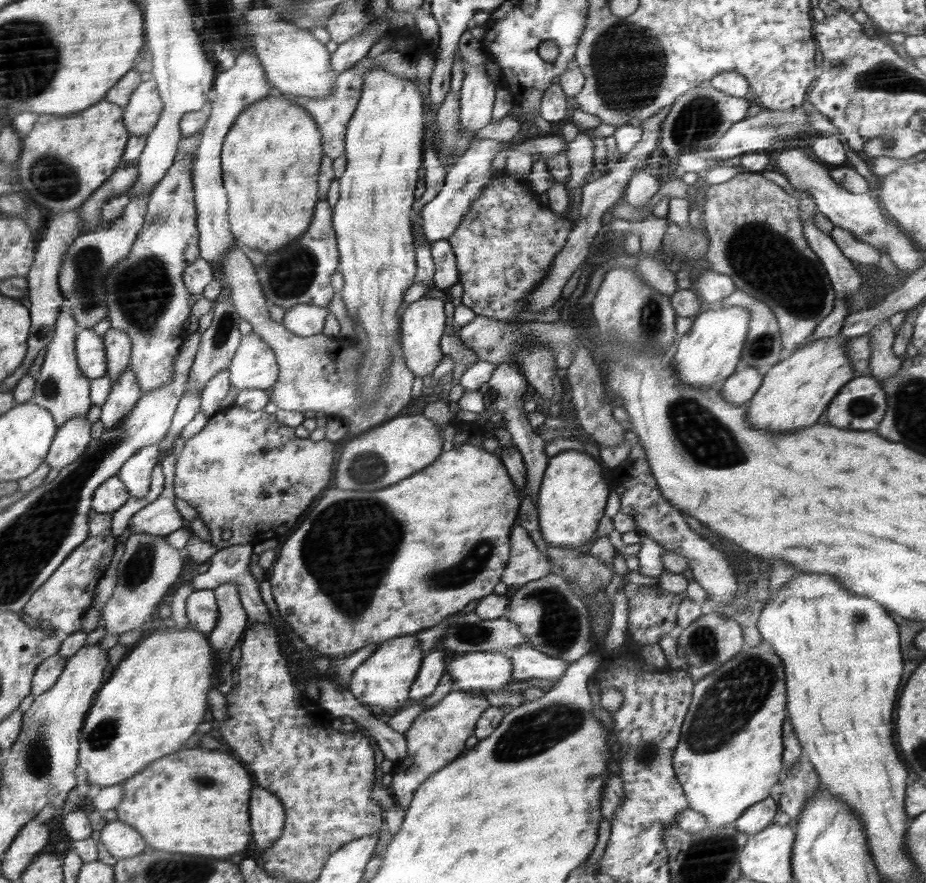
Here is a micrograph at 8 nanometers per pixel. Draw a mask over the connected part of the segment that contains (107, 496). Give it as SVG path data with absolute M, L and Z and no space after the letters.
M118 474L110 478L110 481L97 491L93 508L98 514L113 514L120 510L132 496L126 482Z

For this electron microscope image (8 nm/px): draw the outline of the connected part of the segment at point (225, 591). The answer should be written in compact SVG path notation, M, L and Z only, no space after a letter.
M234 581L219 586L216 591L221 607L221 622L210 635L212 646L216 648L218 660L220 660L215 685L225 695L230 695L234 691L235 671L232 664L232 648L239 641L240 636L243 636L249 622L240 600L238 585Z

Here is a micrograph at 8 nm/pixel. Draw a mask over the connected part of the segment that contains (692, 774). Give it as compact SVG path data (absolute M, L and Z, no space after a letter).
M758 646L744 647L732 660L728 660L716 670L711 672L708 676L704 676L696 682L696 688L693 689L693 700L689 706L689 714L685 718L685 722L681 728L681 740L678 741L678 746L673 755L673 766L676 769L678 782L685 790L686 798L689 800L690 809L704 814L708 820L707 828L714 826L728 826L732 825L741 817L741 814L746 809L752 808L757 802L764 801L770 794L770 788L778 782L780 778L780 770L782 770L782 727L784 726L784 719L788 716L788 698L786 698L786 688L784 688L784 670L785 664L782 658L778 658L778 654L774 654L774 650L760 649Z

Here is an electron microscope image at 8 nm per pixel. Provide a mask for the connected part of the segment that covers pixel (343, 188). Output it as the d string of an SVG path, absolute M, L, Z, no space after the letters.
M374 68L365 75L361 100L345 132L346 168L338 179L339 199L334 207L334 230L337 231L341 262L338 272L344 279L342 300L354 322L356 341L362 345L364 360L360 364L360 397L378 399L378 389L390 369L394 343L400 345L401 318L397 310L405 291L417 276L417 248L414 246L412 204L424 152L424 100L414 81L399 78Z

